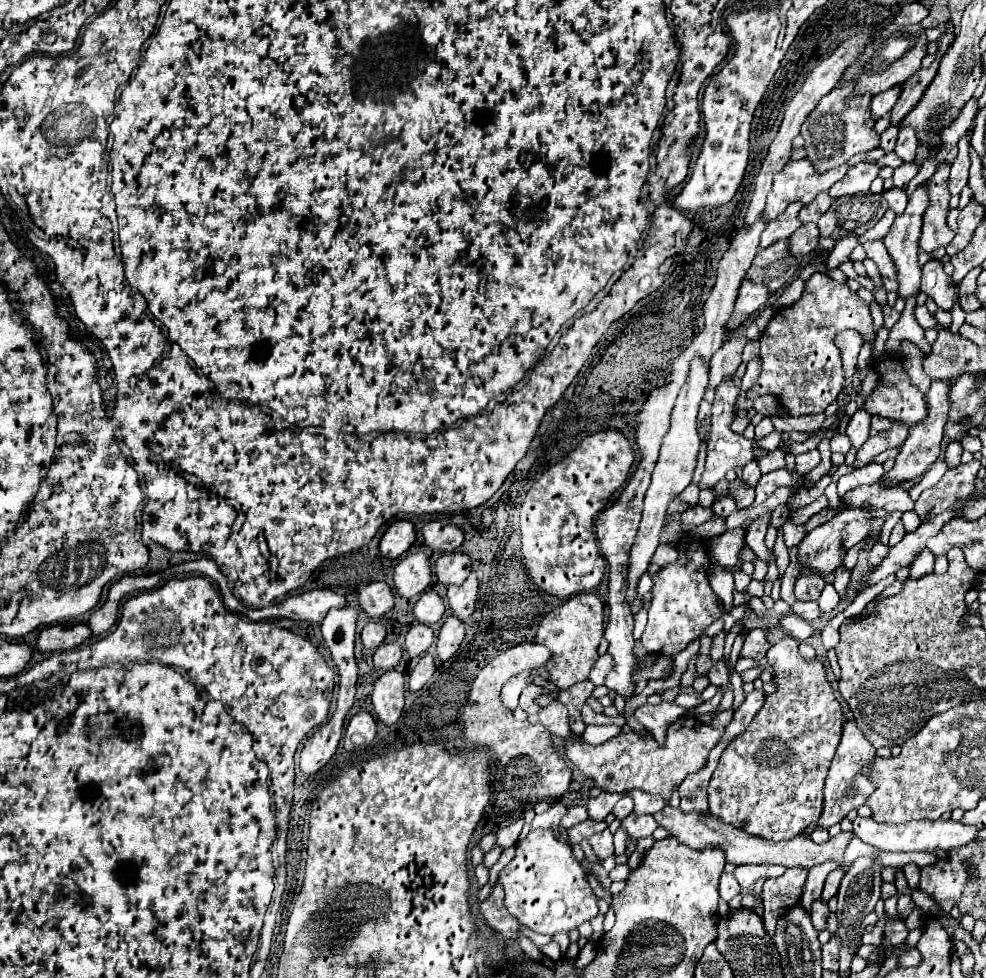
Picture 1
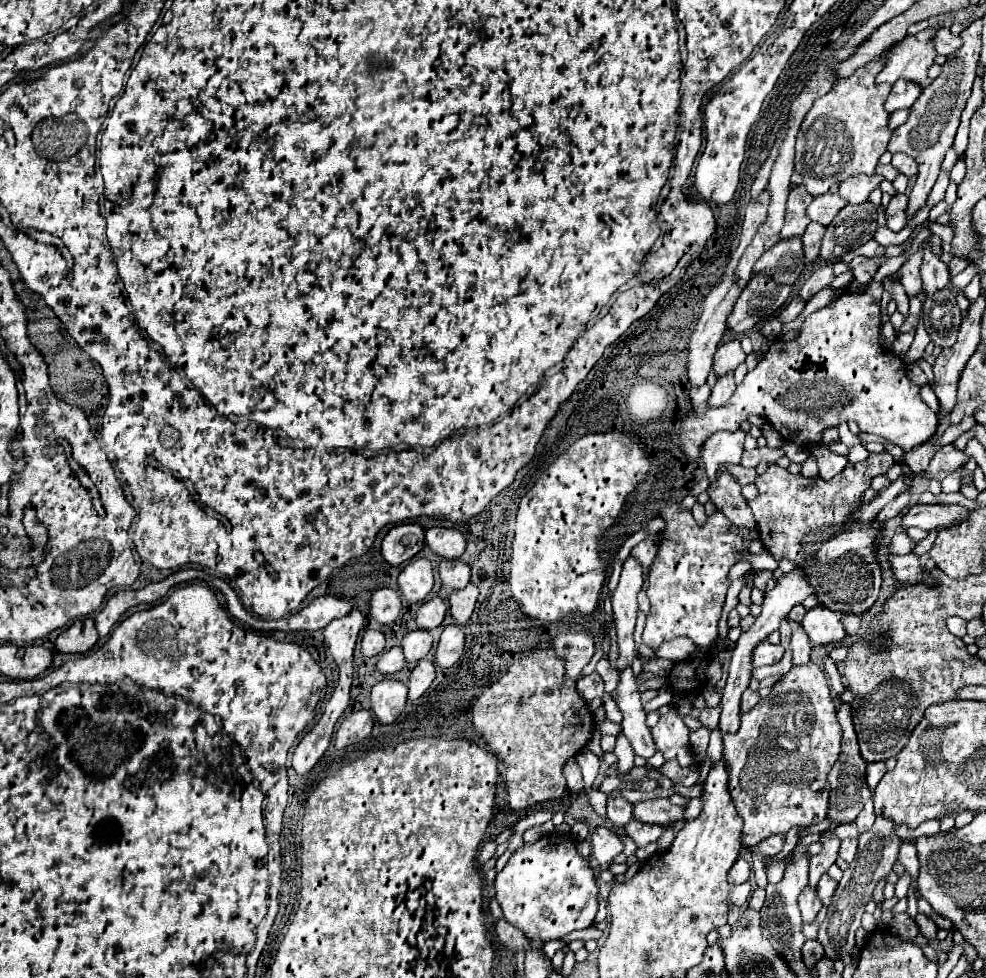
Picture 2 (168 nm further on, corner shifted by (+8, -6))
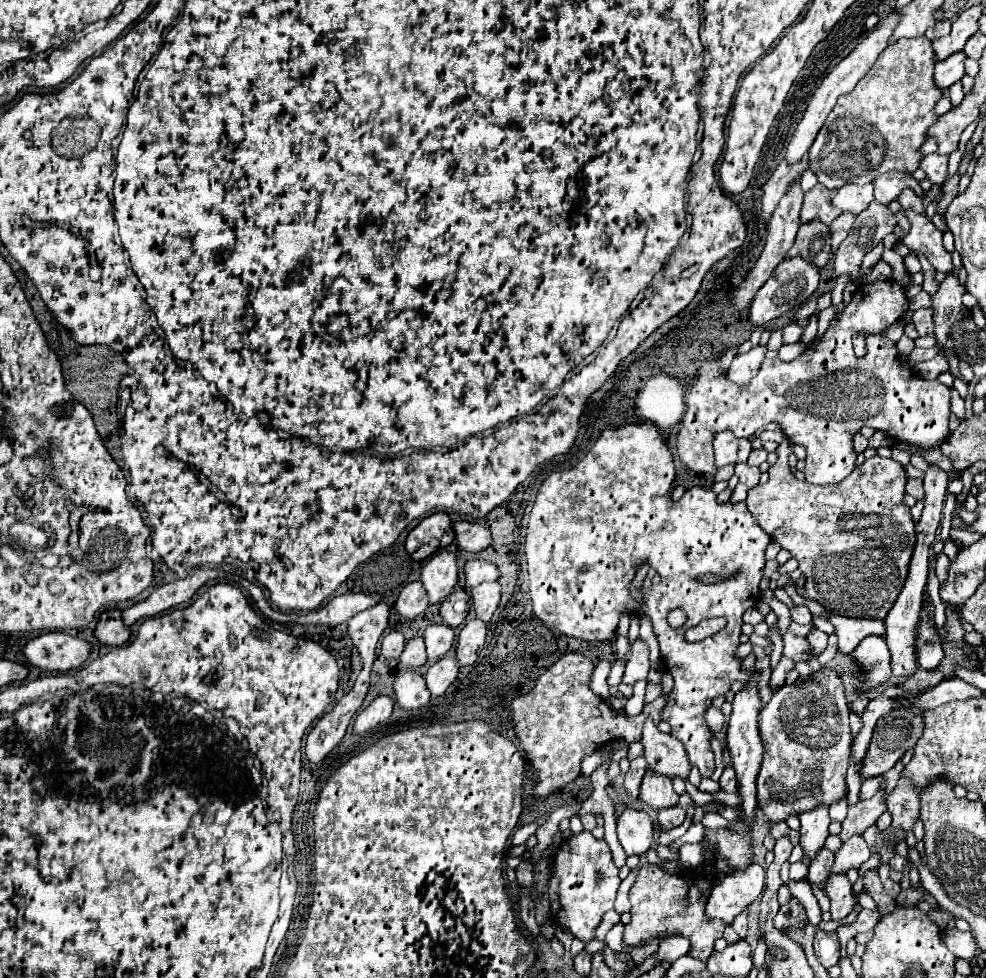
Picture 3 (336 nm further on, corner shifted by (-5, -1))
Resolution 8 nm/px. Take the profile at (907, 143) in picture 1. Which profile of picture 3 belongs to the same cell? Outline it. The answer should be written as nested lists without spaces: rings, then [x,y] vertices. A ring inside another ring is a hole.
[[[928,154],[922,158],[920,162],[920,168],[926,172],[926,178],[932,182],[932,184],[942,184],[944,178],[946,178],[946,172],[948,172],[948,156],[940,156],[940,154]]]

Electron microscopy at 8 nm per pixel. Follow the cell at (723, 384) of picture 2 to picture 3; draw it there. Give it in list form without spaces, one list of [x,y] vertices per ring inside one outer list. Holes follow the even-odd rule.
[[[754,346],[750,352],[738,354],[734,358],[734,362],[732,362],[726,378],[730,382],[738,384],[738,386],[748,384],[756,376],[756,372],[758,372],[758,368],[760,368],[760,364],[764,360],[764,352],[766,352],[766,346]]]

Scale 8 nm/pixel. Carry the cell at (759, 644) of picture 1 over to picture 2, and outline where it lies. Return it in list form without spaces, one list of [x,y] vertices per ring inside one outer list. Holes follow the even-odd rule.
[[[761,641],[753,651],[753,667],[775,665],[783,659],[783,655],[785,655],[785,647],[771,645],[769,641]]]

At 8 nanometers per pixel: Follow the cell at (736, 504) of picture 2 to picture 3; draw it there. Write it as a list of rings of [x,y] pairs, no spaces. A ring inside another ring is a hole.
[[[736,464],[736,476],[740,478],[742,484],[746,484],[748,488],[752,488],[760,480],[760,470],[758,468],[752,468],[748,464]]]

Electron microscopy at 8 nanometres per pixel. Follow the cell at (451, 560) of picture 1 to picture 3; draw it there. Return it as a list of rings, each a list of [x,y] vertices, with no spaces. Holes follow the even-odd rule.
[[[468,560],[464,564],[464,578],[466,578],[466,586],[478,586],[482,582],[490,582],[498,578],[498,568],[492,562],[486,560]]]

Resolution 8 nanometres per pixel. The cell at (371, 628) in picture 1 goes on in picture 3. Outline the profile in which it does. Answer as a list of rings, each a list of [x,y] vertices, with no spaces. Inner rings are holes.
[[[392,630],[382,638],[382,646],[380,646],[382,656],[398,658],[402,654],[402,648],[404,648],[404,636],[398,630]]]

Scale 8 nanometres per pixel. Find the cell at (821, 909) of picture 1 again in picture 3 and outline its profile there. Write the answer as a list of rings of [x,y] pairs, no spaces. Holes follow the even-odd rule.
[[[822,848],[808,868],[808,882],[818,888],[824,888],[830,878],[830,866],[834,866],[834,854]]]

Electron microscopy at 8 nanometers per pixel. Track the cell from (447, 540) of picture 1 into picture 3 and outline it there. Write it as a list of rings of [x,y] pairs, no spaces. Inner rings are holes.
[[[466,520],[454,522],[452,530],[456,534],[458,548],[464,552],[480,552],[480,550],[488,548],[492,542],[490,530],[480,524],[474,524],[474,522],[466,522]]]

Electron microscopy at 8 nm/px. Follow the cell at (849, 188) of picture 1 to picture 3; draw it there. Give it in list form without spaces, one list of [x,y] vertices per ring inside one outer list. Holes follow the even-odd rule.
[[[886,172],[882,176],[878,176],[874,182],[874,198],[880,204],[888,204],[892,200],[898,198],[898,194],[904,188],[914,188],[918,196],[922,196],[922,188],[918,186],[918,182],[910,176],[910,174],[902,174],[902,172]]]

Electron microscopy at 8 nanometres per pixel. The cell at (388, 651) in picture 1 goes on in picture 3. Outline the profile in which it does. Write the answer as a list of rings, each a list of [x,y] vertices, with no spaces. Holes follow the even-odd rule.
[[[412,638],[406,642],[404,652],[400,656],[400,664],[408,670],[416,670],[426,664],[426,648],[424,648],[422,638]]]

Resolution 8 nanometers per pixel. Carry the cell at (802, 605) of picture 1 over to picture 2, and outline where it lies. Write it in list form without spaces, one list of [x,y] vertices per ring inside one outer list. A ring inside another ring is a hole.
[[[821,605],[805,613],[803,629],[809,635],[809,639],[821,647],[839,645],[847,637],[847,631],[841,623],[841,615],[829,611]]]

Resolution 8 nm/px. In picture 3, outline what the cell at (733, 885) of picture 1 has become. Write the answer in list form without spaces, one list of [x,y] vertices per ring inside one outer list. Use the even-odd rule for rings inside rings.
[[[742,910],[742,912],[734,918],[732,928],[740,934],[740,938],[744,938],[744,936],[746,936],[746,930],[748,930],[748,910]]]

